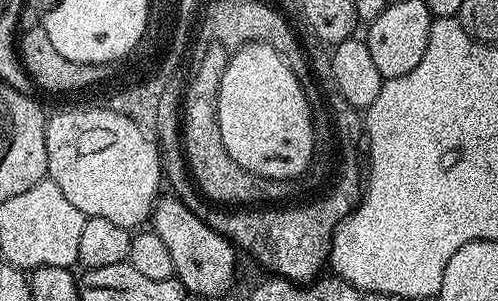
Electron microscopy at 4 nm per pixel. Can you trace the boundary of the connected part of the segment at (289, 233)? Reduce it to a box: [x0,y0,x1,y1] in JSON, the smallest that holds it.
[186,180,362,284]

